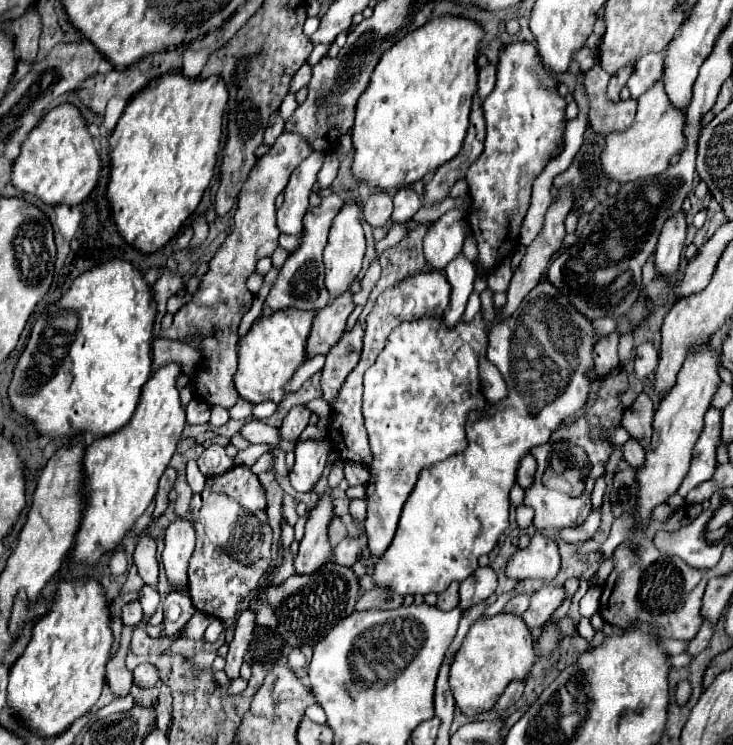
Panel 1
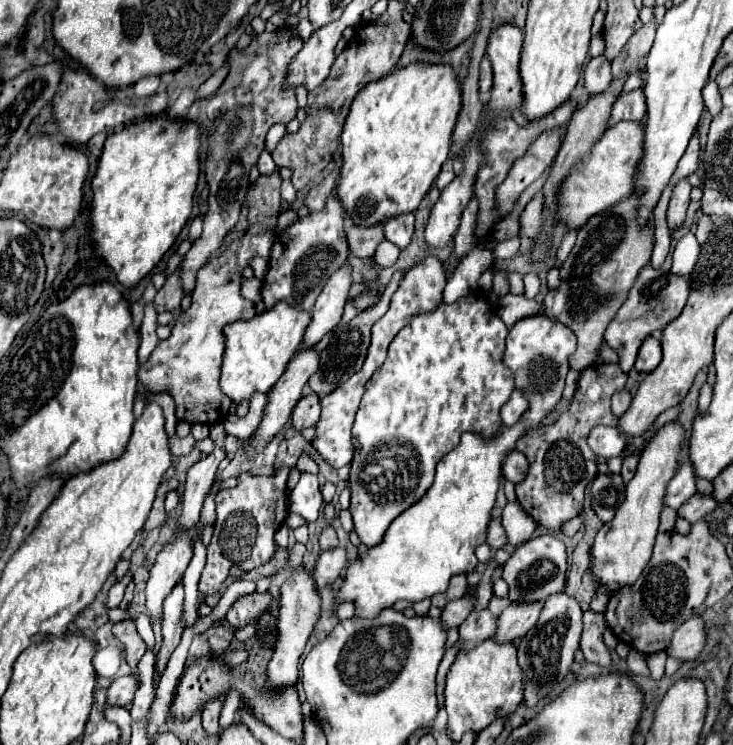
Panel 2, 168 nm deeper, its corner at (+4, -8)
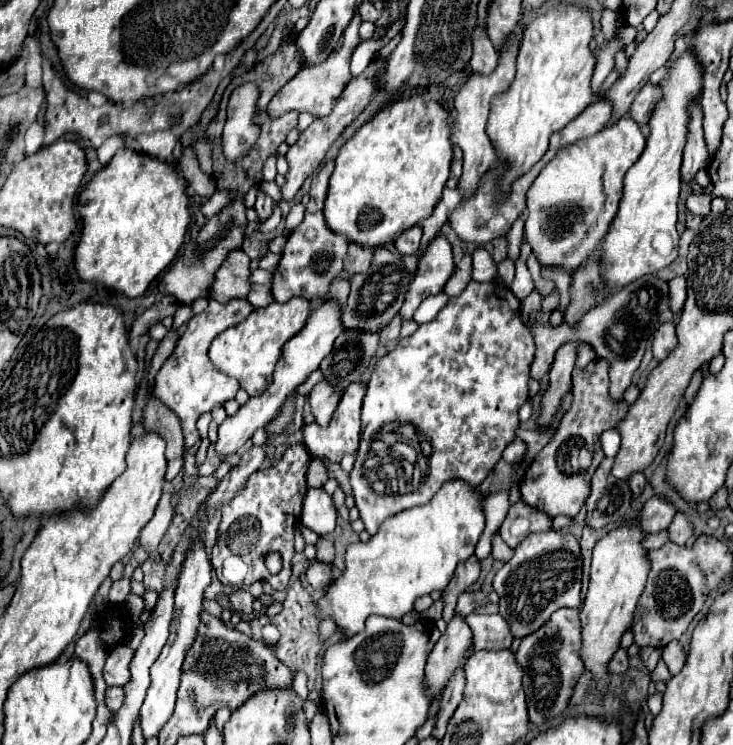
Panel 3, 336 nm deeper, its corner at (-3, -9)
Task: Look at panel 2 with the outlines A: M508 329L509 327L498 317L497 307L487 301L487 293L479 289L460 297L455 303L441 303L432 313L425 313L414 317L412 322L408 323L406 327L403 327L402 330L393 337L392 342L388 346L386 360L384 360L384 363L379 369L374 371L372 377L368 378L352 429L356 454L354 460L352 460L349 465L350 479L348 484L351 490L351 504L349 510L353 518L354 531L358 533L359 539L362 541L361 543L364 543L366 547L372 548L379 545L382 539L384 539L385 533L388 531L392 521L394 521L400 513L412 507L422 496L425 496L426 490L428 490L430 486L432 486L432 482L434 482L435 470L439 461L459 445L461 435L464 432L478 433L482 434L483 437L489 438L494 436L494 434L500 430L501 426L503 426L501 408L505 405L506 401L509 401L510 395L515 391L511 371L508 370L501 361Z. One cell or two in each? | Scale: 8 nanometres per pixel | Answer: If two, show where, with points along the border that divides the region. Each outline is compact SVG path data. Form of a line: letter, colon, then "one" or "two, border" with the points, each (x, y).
A: one

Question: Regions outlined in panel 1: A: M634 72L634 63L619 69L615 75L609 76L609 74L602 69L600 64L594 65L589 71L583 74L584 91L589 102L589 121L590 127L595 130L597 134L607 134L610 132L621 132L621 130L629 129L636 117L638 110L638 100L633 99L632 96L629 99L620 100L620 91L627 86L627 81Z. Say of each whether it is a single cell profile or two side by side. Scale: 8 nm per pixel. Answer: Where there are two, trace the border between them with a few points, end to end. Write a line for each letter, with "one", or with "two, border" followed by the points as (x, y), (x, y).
A: two, border (610, 76), (606, 86), (606, 95), (611, 100), (619, 100)

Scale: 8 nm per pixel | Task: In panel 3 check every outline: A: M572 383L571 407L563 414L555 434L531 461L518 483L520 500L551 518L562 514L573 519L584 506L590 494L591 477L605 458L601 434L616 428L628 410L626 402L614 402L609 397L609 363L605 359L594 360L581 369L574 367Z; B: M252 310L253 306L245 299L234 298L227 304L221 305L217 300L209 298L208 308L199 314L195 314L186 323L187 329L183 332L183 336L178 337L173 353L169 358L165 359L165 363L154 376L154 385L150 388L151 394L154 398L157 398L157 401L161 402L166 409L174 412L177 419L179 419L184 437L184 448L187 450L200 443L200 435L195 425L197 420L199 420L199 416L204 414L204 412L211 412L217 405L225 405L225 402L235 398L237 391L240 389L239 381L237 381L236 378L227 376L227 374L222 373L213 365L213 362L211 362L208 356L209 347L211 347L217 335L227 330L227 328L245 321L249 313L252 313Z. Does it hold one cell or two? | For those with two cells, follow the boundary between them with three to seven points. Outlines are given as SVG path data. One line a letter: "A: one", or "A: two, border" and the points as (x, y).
A: one
B: one

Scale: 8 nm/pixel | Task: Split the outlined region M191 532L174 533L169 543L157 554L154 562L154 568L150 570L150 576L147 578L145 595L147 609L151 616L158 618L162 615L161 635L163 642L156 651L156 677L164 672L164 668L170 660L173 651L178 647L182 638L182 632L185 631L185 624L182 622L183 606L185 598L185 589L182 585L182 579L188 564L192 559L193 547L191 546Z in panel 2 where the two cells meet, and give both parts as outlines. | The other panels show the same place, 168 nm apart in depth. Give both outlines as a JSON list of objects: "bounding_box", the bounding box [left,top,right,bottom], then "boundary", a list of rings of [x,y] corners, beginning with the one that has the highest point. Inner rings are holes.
[{"bounding_box":[145,532,192,618],"boundary":[[[191,532],[174,533],[169,543],[157,554],[154,568],[147,578],[145,595],[147,609],[158,618],[163,612],[165,597],[183,579],[192,559]]]},{"bounding_box":[156,582,185,677],"boundary":[[[182,582],[177,583],[168,593],[163,602],[161,635],[163,642],[156,651],[156,677],[164,672],[164,668],[170,660],[173,651],[178,647],[185,631],[185,624],[182,622],[185,589]]]}]

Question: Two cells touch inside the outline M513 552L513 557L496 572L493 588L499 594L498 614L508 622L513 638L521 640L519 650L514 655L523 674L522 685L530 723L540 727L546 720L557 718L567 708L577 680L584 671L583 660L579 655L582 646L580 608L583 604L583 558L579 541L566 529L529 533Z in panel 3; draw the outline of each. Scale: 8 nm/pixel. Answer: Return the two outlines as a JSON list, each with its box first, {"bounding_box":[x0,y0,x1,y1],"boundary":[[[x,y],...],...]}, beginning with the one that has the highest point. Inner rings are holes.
[{"bounding_box":[493,530,583,640],"boundary":[[[546,530],[540,533],[529,533],[513,549],[513,557],[496,572],[493,578],[494,591],[499,594],[498,614],[508,622],[513,638],[519,640],[540,630],[551,619],[551,615],[563,607],[580,610],[581,574],[583,574],[583,558],[579,541],[569,531]]]},{"bounding_box":[514,607,584,726],"boundary":[[[563,607],[556,610],[551,619],[537,632],[521,639],[519,650],[514,653],[523,677],[528,716],[534,726],[542,726],[546,720],[557,718],[567,708],[577,680],[584,671],[579,655],[582,646],[580,610]]]}]

